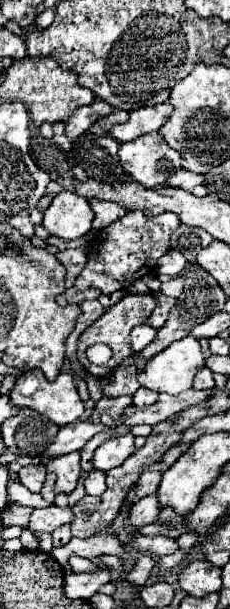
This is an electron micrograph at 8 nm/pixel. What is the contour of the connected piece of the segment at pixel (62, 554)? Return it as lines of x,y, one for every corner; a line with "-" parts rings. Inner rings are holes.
100,531
97,535
93,535
90,538
77,538
77,540
71,540
69,544
65,544
65,546
61,546
61,548
53,548
51,554
53,554
53,558
55,558
61,566
67,566
69,558
75,556
75,554
77,554
77,556
83,556
83,558
89,558
89,560
93,560
93,558
99,556
99,554
125,558
125,556
127,556
127,550
121,545
117,536

